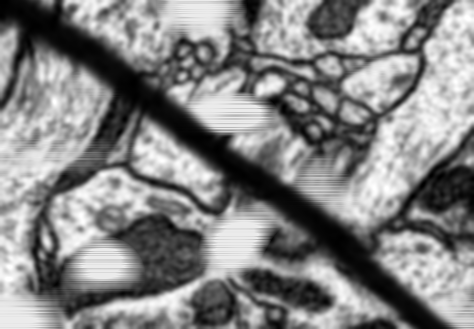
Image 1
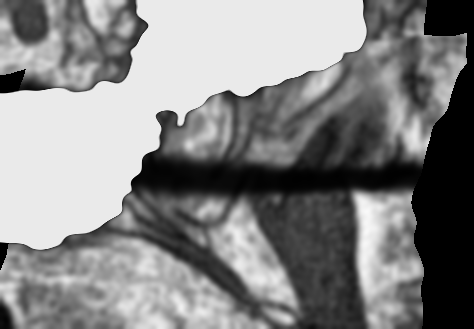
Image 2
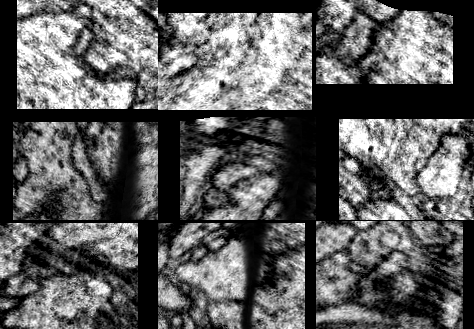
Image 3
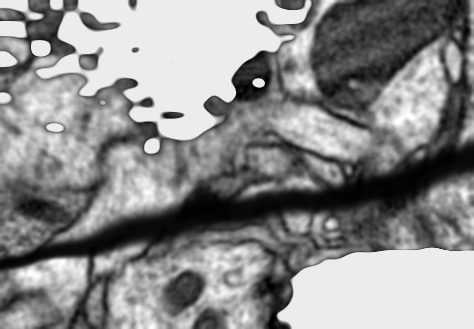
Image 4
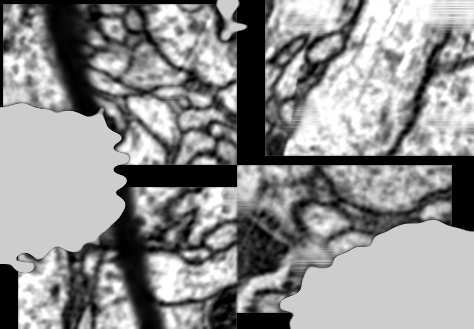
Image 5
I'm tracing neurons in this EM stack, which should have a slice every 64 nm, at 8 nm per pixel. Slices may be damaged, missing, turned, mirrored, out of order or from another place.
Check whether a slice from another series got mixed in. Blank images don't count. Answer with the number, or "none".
3

